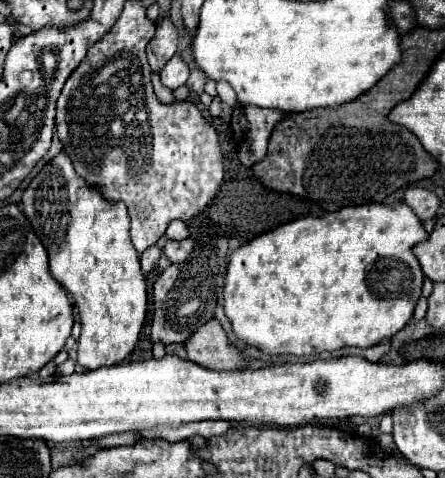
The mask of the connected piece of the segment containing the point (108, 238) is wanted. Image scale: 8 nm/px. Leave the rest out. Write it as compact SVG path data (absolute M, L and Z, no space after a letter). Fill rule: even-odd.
M61 149L37 177L27 185L21 197L21 209L31 221L35 233L49 253L49 269L53 279L61 283L73 297L75 307L81 315L81 337L79 337L79 365L91 369L121 363L135 347L145 313L147 313L147 285L139 267L139 255L129 239L129 215L123 201L111 203L103 199L101 191L89 185L83 177L77 175L71 157Z

